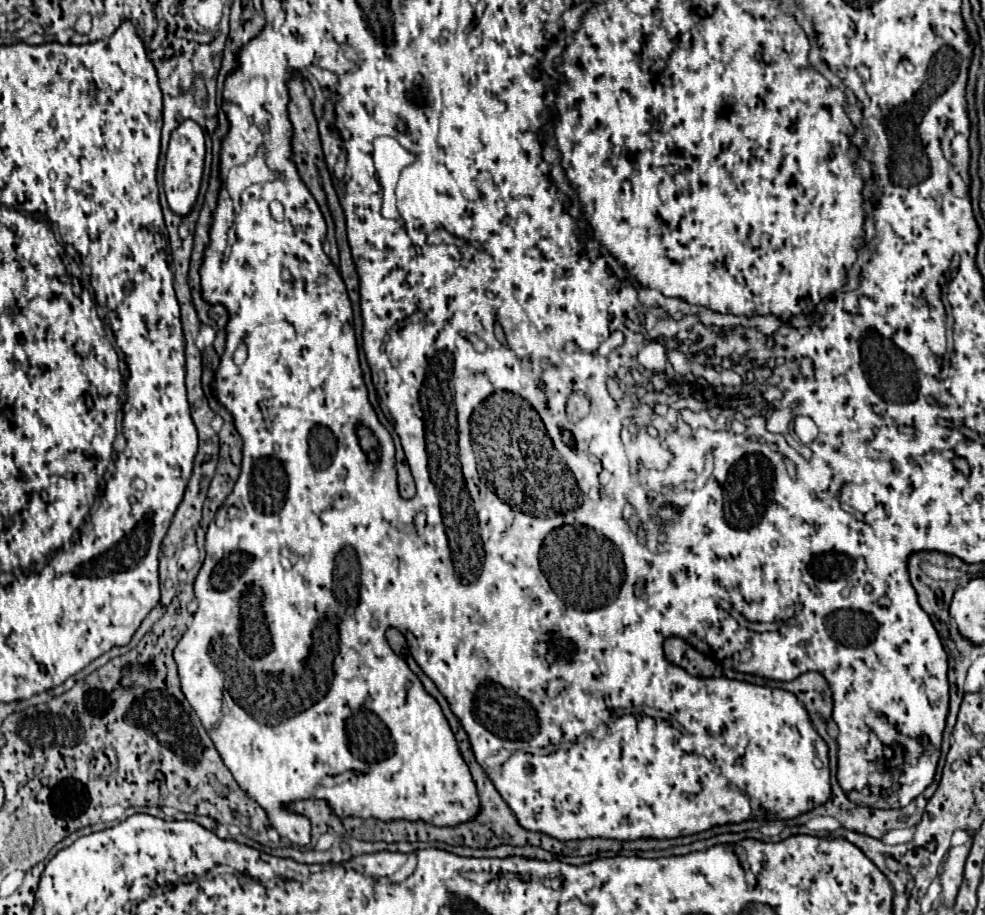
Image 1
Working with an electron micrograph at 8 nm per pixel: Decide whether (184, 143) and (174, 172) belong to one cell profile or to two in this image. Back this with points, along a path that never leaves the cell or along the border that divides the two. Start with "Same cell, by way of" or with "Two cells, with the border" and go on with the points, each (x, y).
Same cell, by way of (176, 173)

